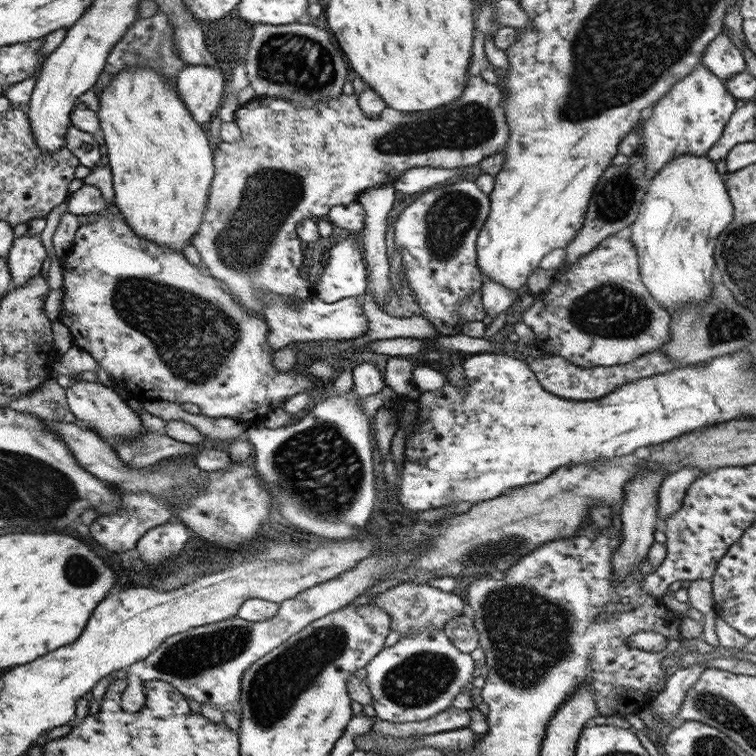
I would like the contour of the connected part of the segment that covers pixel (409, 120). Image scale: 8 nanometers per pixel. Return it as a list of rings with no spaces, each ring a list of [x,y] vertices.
[[[472,76],[466,82],[467,86],[464,93],[454,103],[442,106],[435,110],[428,110],[416,113],[404,113],[386,108],[378,119],[367,118],[359,108],[358,96],[355,94],[340,94],[337,98],[330,98],[327,102],[321,102],[313,108],[301,108],[291,100],[284,98],[255,98],[236,110],[235,124],[240,128],[241,134],[239,142],[219,142],[215,153],[216,176],[211,182],[211,190],[208,192],[208,206],[204,210],[204,221],[201,230],[192,238],[192,246],[199,252],[201,259],[209,268],[209,274],[221,281],[225,287],[234,293],[234,296],[251,309],[258,317],[264,318],[262,312],[262,299],[258,299],[258,292],[272,292],[280,296],[292,298],[292,302],[302,302],[308,300],[314,293],[312,283],[300,275],[300,265],[302,264],[302,252],[305,244],[297,236],[296,226],[302,220],[308,218],[317,219],[318,216],[326,216],[328,211],[336,205],[348,205],[355,203],[358,196],[366,188],[391,184],[398,176],[402,176],[406,170],[430,166],[431,168],[463,168],[471,167],[482,163],[487,157],[504,153],[508,147],[510,130],[505,116],[504,100],[501,85],[492,85],[480,76]]]

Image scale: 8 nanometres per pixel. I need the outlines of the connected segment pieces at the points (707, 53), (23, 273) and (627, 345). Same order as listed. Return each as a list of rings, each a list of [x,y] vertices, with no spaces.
[[[724,33],[706,45],[701,64],[722,80],[746,70],[743,53]]]
[[[20,236],[8,253],[8,268],[12,272],[11,289],[28,285],[40,272],[42,262],[47,258],[46,248],[39,236]]]
[[[612,235],[608,238],[604,238],[594,250],[580,256],[578,262],[574,262],[572,266],[566,266],[565,268],[559,268],[557,274],[553,276],[548,292],[544,292],[539,296],[535,296],[535,302],[532,303],[522,314],[522,323],[532,328],[532,332],[536,335],[536,341],[534,345],[546,356],[556,357],[562,356],[566,358],[568,362],[575,366],[583,368],[594,368],[594,366],[616,366],[620,364],[627,364],[633,362],[636,358],[652,351],[662,350],[662,345],[670,341],[670,321],[671,313],[668,310],[664,310],[654,298],[652,294],[648,292],[648,288],[644,286],[640,278],[640,264],[638,264],[638,254],[636,254],[636,248],[634,244],[630,242],[630,238],[618,238],[618,236]]]

